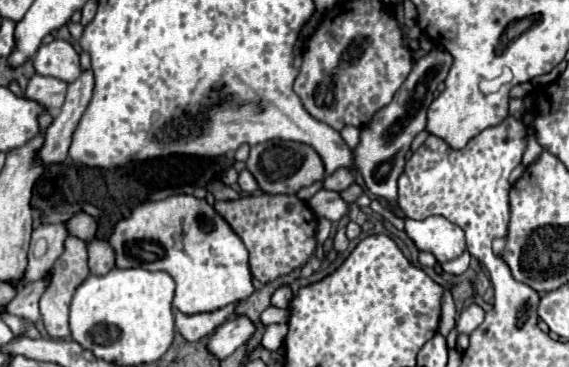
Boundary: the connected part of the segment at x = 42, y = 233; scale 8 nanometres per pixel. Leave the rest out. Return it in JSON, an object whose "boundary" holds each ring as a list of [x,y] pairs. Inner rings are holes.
{"boundary":[[[66,223],[58,225],[40,225],[32,231],[30,251],[28,251],[28,265],[24,271],[24,283],[32,283],[44,277],[56,259],[64,251],[64,241],[70,235]]]}

